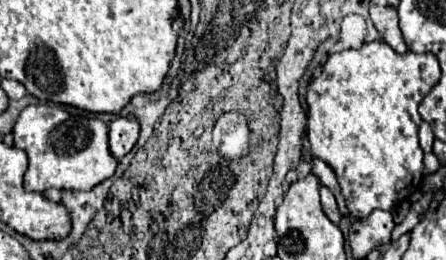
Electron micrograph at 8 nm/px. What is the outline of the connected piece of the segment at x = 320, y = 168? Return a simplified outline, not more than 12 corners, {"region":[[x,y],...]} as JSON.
{"region":[[311,158],[313,174],[337,198],[341,214],[349,214],[333,168]]}

